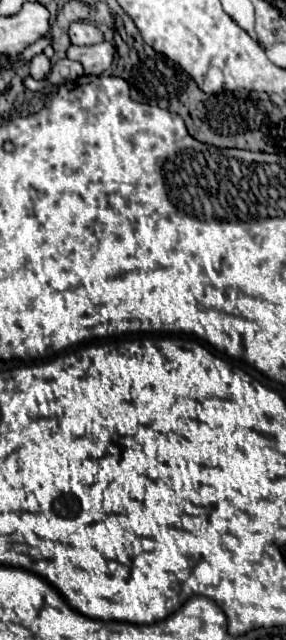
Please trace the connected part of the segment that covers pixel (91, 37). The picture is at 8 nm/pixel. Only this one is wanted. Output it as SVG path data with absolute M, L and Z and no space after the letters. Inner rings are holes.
M73 22L69 26L69 40L71 44L77 44L77 46L91 46L91 44L103 42L103 34L91 24Z

